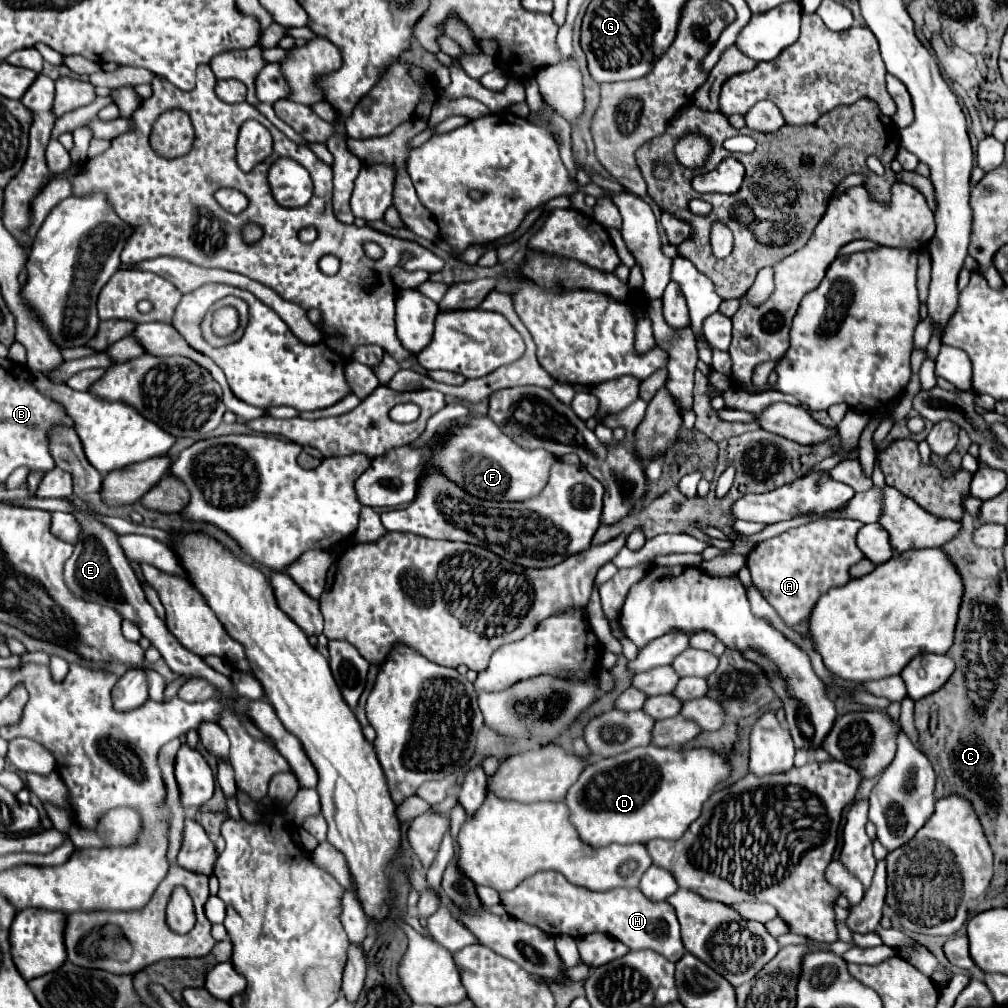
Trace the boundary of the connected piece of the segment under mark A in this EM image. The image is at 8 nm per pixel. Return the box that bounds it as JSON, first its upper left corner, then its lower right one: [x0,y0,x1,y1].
[746,518,864,626]

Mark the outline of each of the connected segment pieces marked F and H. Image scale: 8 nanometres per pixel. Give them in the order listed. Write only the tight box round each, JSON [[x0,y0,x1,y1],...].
[[356,414,554,508],[502,872,684,962]]

